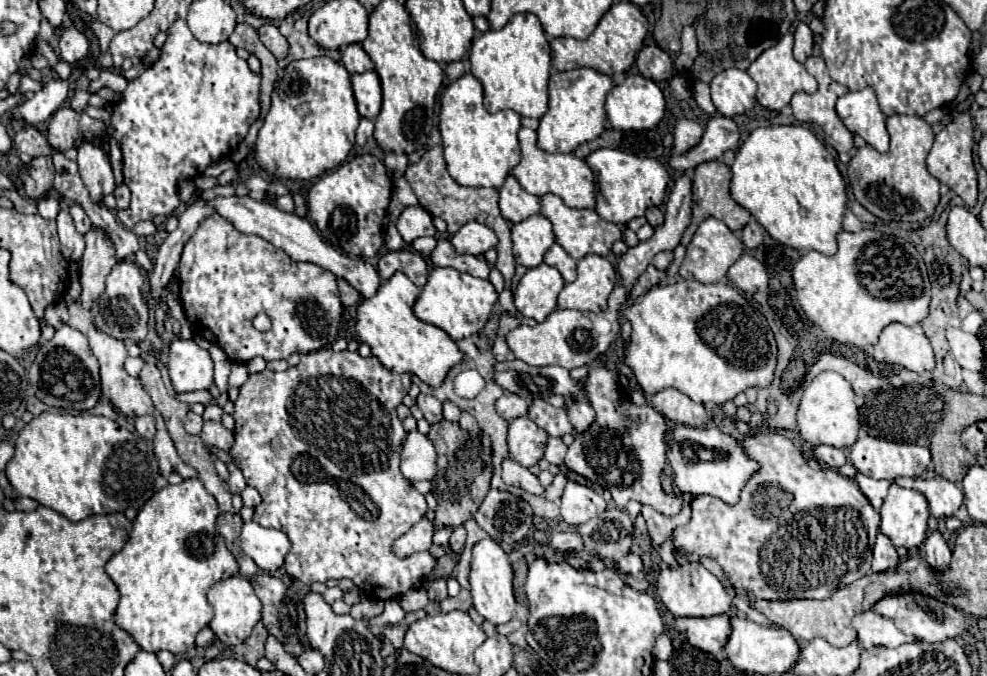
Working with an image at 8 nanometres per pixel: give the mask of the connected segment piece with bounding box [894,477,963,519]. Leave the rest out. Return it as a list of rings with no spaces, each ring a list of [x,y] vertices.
[[[898,477],[894,481],[903,488],[919,489],[929,501],[929,509],[935,519],[951,517],[963,503],[963,489],[945,477],[933,479]]]

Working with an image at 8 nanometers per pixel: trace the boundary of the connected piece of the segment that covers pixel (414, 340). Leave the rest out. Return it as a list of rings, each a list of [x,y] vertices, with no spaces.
[[[395,273],[385,281],[377,295],[363,299],[357,305],[357,335],[363,343],[371,347],[371,353],[391,371],[413,373],[423,383],[437,387],[447,377],[449,369],[465,359],[465,353],[457,343],[439,327],[423,323],[415,317],[413,305],[419,297],[419,289],[403,273]]]

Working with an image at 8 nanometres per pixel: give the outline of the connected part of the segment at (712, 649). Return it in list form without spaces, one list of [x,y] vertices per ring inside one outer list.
[[[715,615],[715,617],[681,617],[675,621],[675,629],[683,633],[689,643],[697,649],[707,653],[719,653],[729,641],[731,617],[729,615]]]

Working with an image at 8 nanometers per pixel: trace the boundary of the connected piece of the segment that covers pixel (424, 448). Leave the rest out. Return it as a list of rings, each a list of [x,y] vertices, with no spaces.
[[[417,429],[407,435],[401,451],[401,473],[407,481],[431,481],[435,477],[437,453],[427,435]]]

